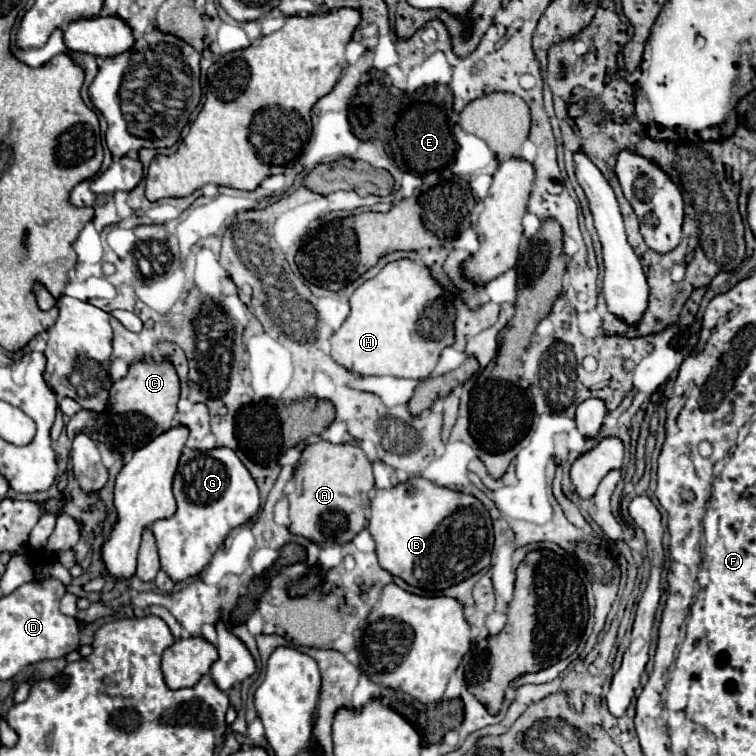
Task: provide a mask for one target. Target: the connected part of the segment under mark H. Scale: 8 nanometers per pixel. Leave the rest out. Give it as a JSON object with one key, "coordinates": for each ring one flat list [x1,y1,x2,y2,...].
{"coordinates":[[402,258,386,264,378,276,356,288,350,308,350,316,332,336,332,358,360,376,424,380,434,370,440,352,454,342,452,298,420,262]]}

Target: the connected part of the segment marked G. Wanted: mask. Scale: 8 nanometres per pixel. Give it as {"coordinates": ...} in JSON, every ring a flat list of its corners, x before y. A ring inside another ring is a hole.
{"coordinates":[[184,448,174,476,174,498,178,504,176,514,152,524,160,567,174,584,198,576,226,536,236,526,248,524,260,508,256,482,230,448,214,448,206,452]]}

